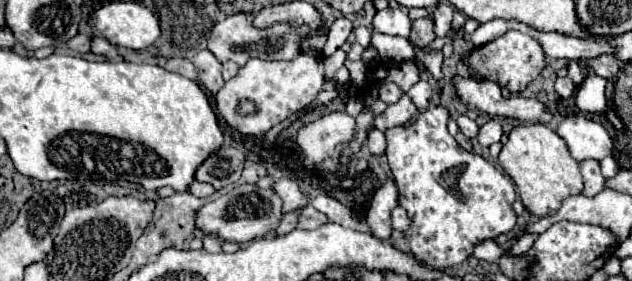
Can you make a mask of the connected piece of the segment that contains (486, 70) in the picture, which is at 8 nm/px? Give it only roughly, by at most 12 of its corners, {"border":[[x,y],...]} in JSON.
{"border":[[510,30],[474,48],[480,80],[518,94],[542,72],[544,50]]}

